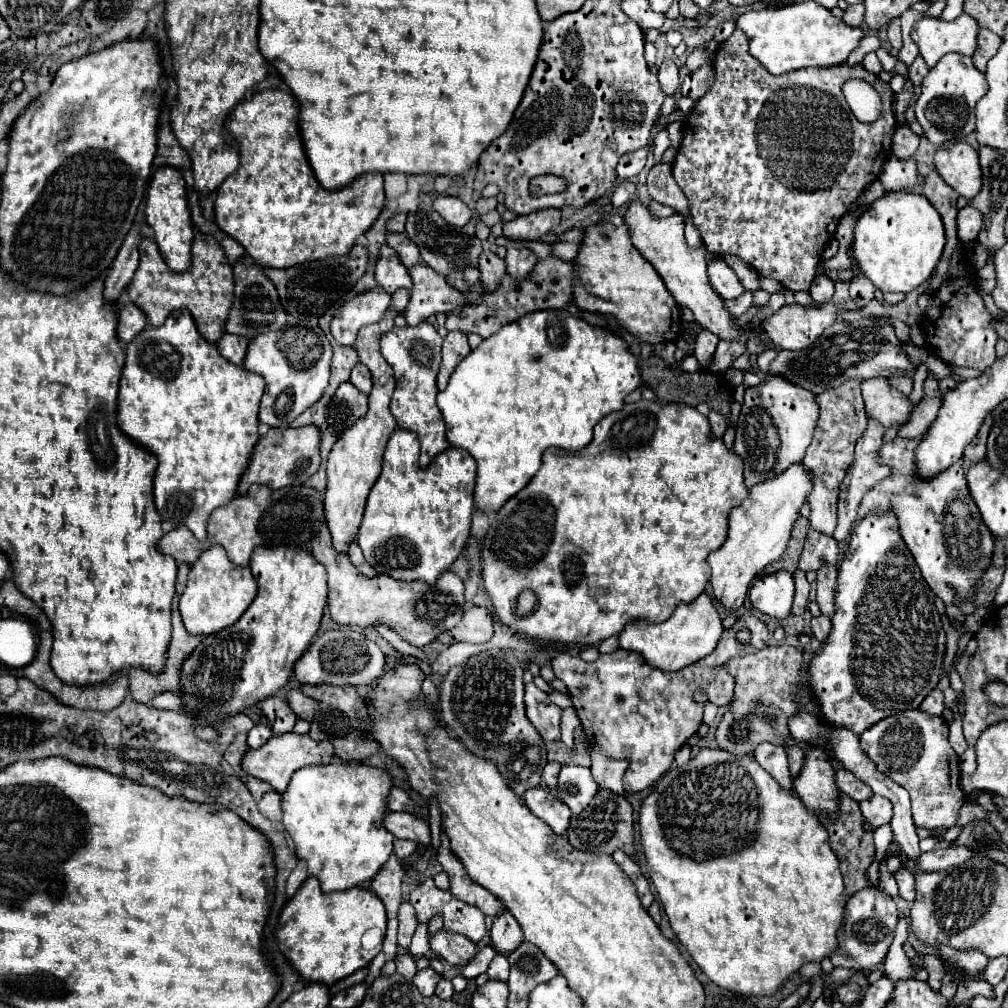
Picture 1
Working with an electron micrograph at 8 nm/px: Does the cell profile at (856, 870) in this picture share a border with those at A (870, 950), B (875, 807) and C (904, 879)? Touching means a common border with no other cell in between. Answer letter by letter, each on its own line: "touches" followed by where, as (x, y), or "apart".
A: touches (858, 890)
B: touches (861, 820)
C: apart

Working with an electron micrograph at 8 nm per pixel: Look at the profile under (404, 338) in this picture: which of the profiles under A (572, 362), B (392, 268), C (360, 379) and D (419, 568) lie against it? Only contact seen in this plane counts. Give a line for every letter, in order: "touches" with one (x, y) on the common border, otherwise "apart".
A: touches (442, 418)
B: apart
C: apart
D: touches (418, 442)

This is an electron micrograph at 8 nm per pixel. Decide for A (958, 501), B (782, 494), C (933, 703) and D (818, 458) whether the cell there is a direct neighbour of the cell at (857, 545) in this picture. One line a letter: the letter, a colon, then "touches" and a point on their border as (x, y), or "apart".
A: touches (905, 545)
B: apart
C: touches (927, 696)
D: apart

